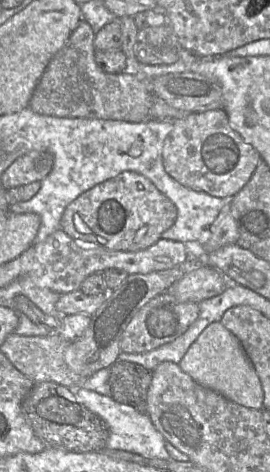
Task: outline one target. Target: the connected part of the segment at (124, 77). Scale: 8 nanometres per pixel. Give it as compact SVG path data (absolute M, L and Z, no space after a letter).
M81 20L64 46L45 68L28 107L40 115L60 118L119 120L131 123L154 120L150 118L153 94L146 82L128 72L104 72L96 63L95 33L91 25Z

